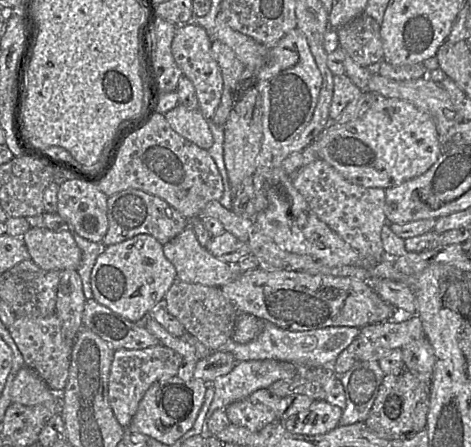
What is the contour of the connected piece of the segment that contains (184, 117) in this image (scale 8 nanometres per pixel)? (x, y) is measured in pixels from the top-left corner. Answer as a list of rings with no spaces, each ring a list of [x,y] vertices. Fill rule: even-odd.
[[[178,104],[164,116],[170,127],[186,140],[206,150],[212,146],[213,136],[208,119],[198,109]]]

